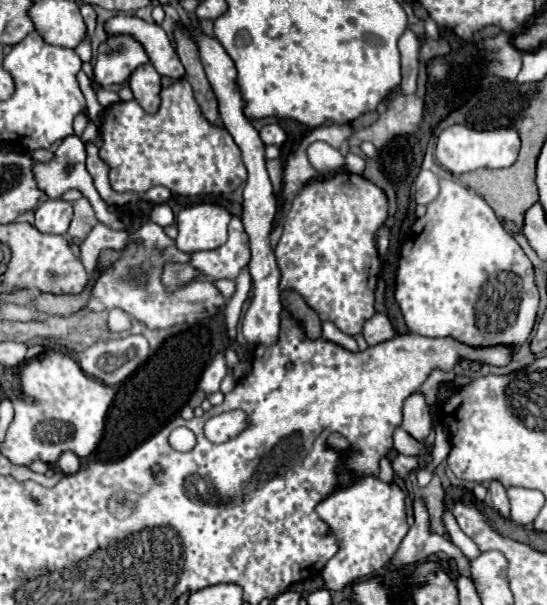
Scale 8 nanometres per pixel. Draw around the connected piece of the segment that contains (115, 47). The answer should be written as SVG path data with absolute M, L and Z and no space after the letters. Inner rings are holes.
M110 35L100 47L94 65L94 79L100 85L126 83L136 67L150 63L146 49L132 35Z

